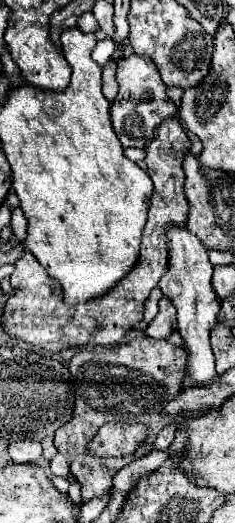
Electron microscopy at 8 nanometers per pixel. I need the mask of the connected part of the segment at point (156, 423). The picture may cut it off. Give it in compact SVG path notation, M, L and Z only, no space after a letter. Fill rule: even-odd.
M148 336L134 338L132 342L120 346L80 350L70 360L70 374L76 388L74 416L68 424L56 430L54 446L60 454L66 456L70 472L82 486L82 500L88 502L112 488L112 478L120 468L148 454L158 432L166 424L182 422L186 416L184 412L174 416L162 414L164 404L180 394L186 386L186 350L168 340L154 340ZM106 422L142 422L148 426L148 442L140 446L136 454L126 458L92 456L88 454L86 446Z

